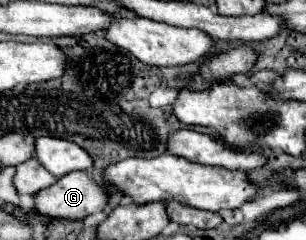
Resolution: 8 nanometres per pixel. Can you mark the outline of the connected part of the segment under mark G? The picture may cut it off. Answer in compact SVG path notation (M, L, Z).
M72 171L58 179L52 187L34 195L34 209L40 215L56 219L84 219L98 213L106 205L104 187L96 185L84 171Z

